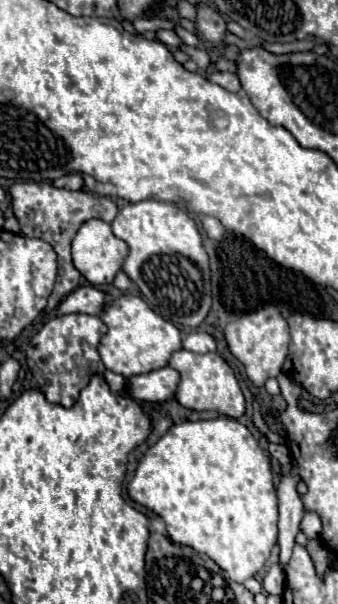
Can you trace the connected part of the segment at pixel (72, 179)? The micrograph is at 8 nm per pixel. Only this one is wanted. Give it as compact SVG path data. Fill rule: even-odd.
M70 174L70 176L54 180L54 186L56 188L68 188L68 190L82 190L84 188L84 180L82 180L80 174Z

